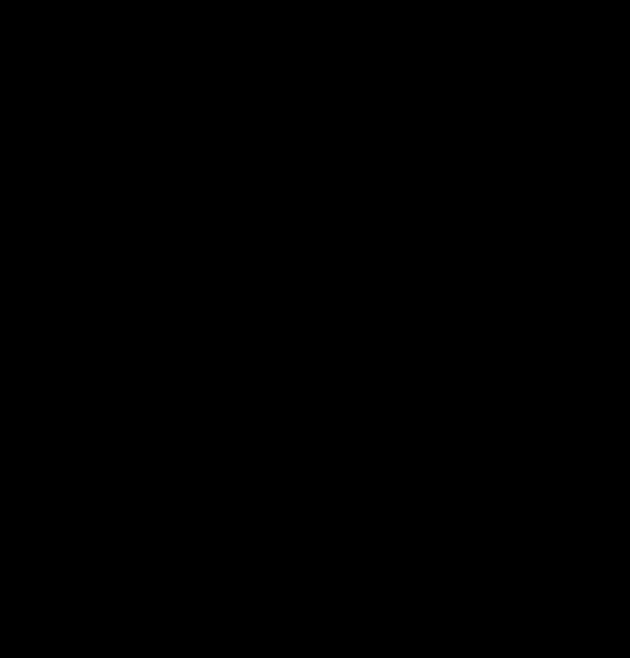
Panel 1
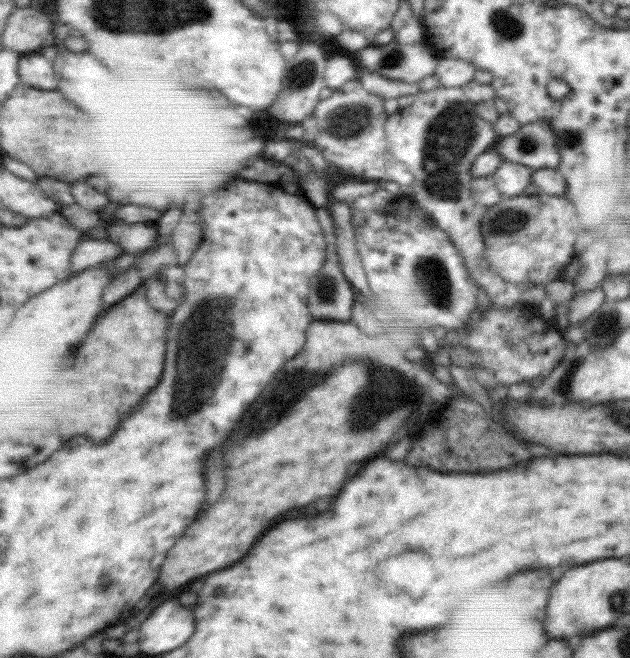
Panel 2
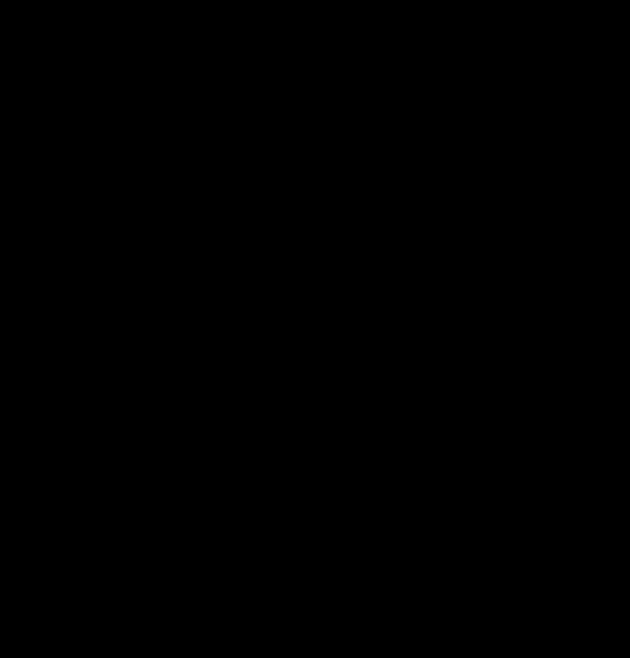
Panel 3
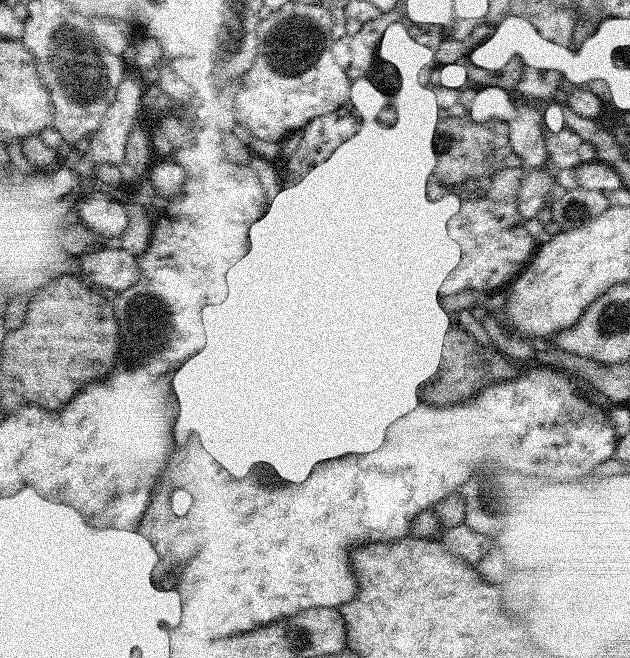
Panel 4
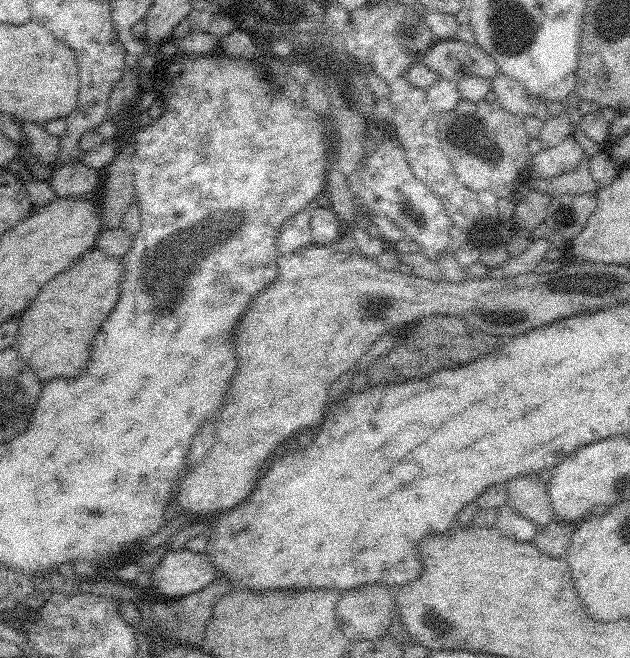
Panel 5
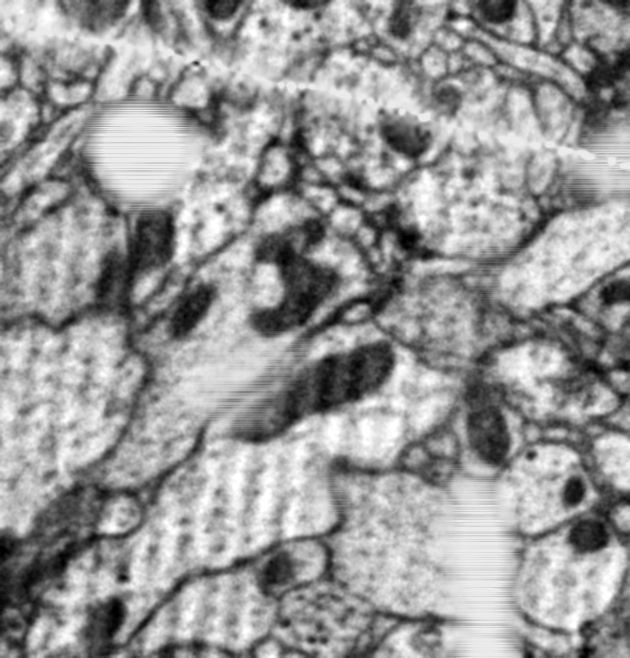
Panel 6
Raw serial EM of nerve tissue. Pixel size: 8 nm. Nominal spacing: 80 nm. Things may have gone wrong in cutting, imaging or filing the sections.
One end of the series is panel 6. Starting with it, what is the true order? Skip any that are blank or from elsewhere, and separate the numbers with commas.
6, 4, 2, 5

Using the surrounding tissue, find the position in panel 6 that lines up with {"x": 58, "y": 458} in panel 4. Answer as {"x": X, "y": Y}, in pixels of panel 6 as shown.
{"x": 55, "y": 367}

